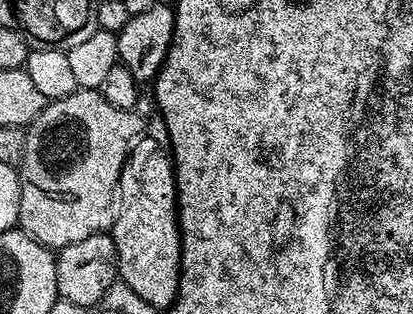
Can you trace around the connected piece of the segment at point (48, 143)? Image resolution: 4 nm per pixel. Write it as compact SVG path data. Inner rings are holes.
M76 88L74 93L48 100L23 135L23 157L17 166L18 228L52 251L77 243L85 235L108 232L115 221L119 176L129 156L130 141L143 129L143 121L136 113L113 106L97 89Z

